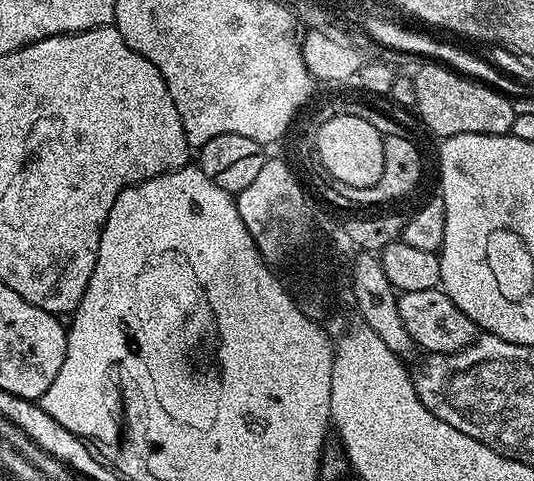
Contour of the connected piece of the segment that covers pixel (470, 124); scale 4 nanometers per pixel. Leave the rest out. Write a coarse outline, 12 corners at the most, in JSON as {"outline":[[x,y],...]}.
{"outline":[[428,61],[415,114],[439,137],[507,135],[518,111],[492,86]]}

